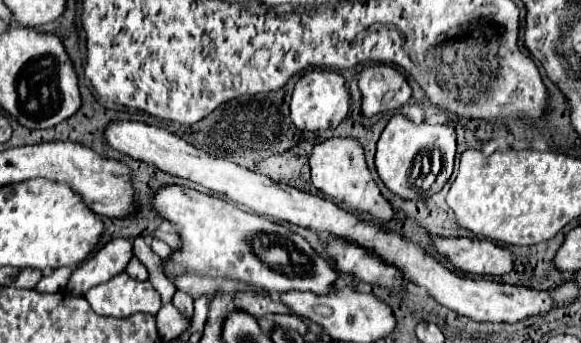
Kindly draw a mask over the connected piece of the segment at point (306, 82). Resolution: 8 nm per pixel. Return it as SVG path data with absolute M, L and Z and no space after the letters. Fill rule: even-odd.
M314 68L305 72L292 93L292 121L300 131L328 131L336 129L340 121L346 117L350 107L350 93L346 81L340 73L321 68Z

